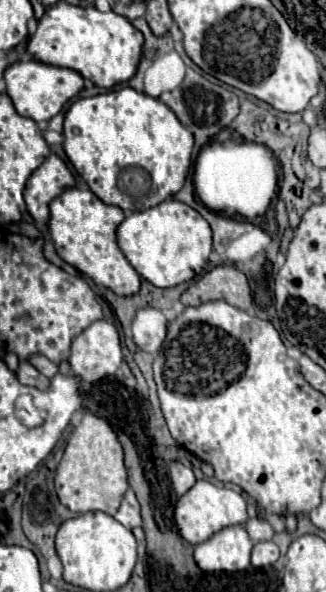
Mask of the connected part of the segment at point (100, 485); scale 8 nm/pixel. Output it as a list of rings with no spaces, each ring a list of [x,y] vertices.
[[[86,413],[80,425],[74,427],[62,461],[56,469],[54,487],[58,499],[74,513],[104,511],[108,515],[116,515],[120,501],[128,489],[128,471],[124,465],[122,445],[104,417]]]

